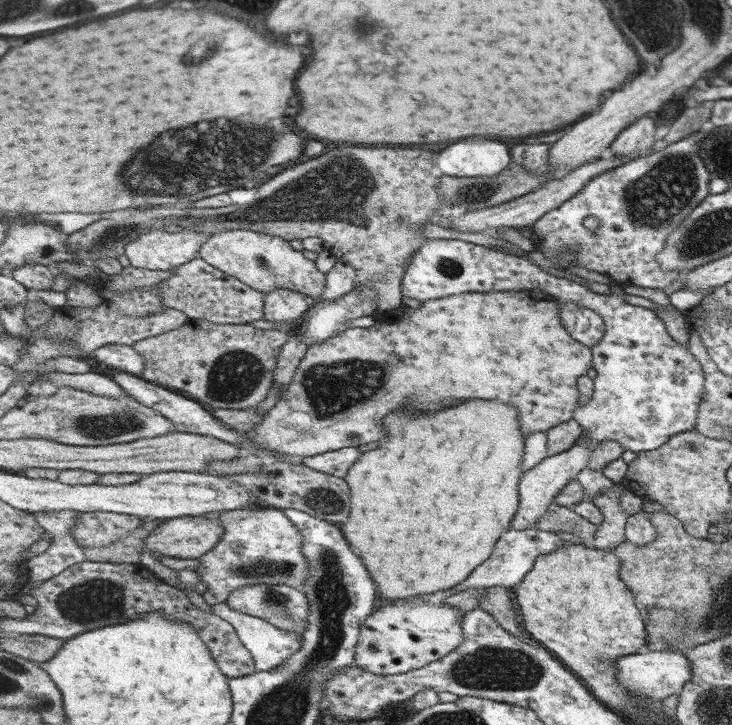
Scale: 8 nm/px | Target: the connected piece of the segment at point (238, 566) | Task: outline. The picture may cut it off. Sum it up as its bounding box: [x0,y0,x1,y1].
[194,508,310,606]

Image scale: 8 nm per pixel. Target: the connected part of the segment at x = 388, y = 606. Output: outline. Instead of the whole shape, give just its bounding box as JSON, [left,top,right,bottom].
[356,600,463,675]

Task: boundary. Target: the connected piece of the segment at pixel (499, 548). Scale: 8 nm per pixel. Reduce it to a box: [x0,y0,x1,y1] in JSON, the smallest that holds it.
[441,529,566,596]

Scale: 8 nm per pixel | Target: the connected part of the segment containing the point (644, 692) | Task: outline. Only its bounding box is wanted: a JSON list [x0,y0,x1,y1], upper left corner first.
[616,649,692,702]

